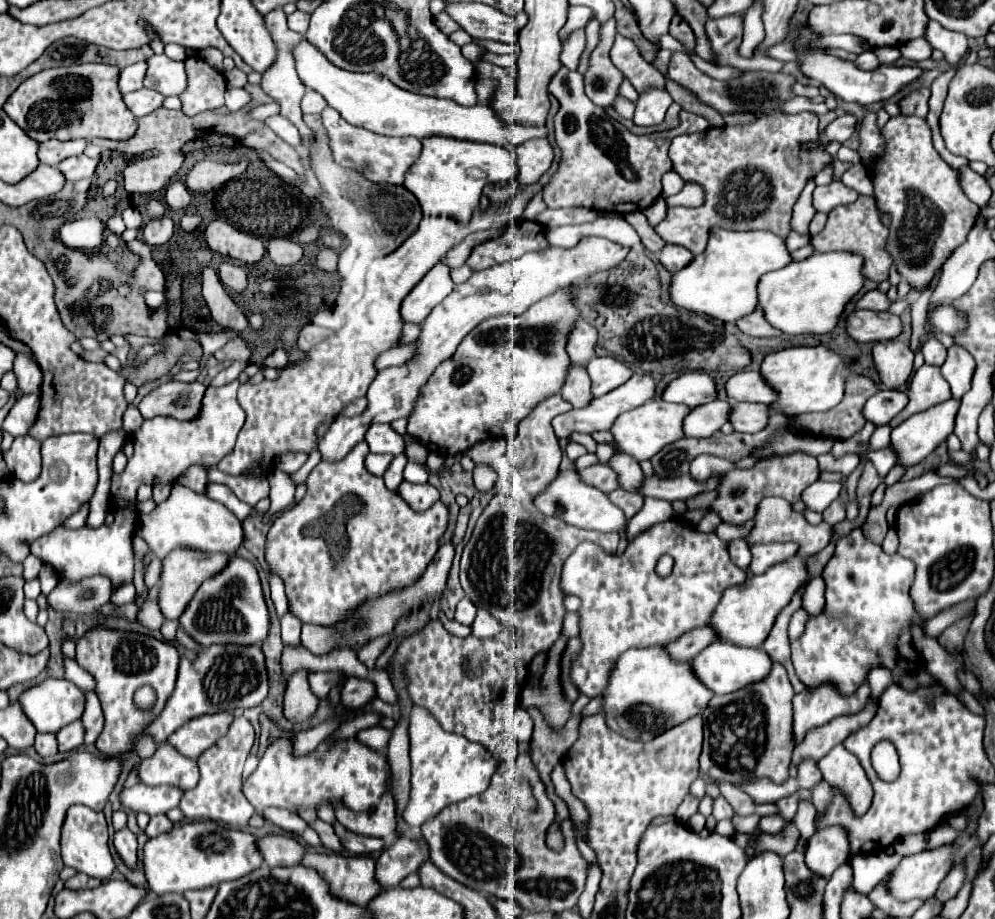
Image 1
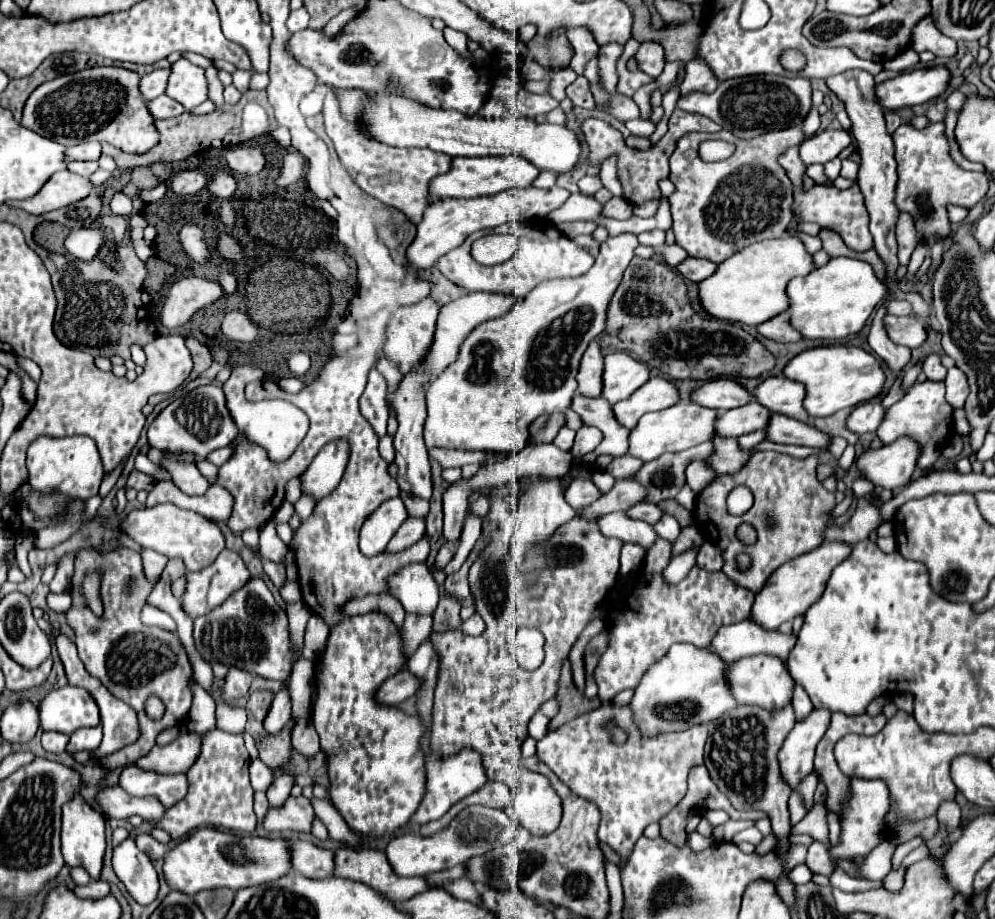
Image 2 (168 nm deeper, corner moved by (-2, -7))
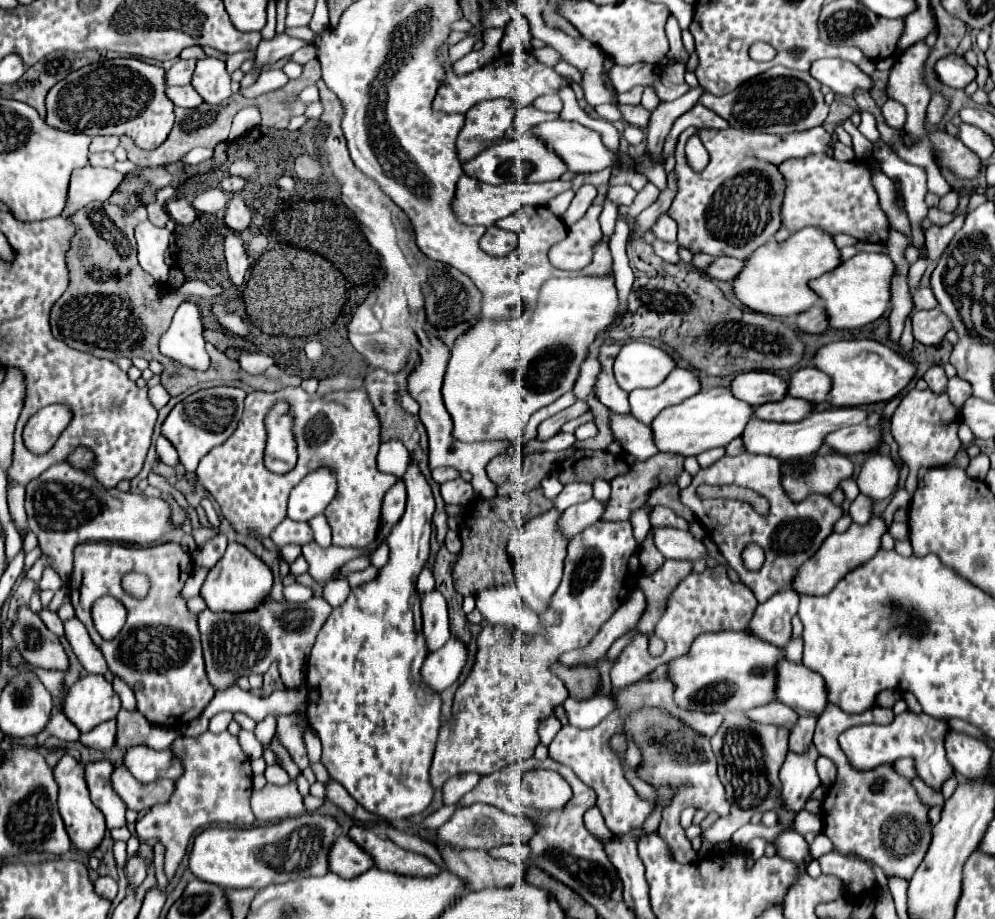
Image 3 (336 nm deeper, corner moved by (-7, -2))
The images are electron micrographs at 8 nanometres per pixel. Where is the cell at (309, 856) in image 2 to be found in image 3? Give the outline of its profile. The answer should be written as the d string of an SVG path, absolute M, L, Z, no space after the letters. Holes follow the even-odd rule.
M338 836L338 840L332 846L330 854L330 870L336 872L342 878L356 878L370 870L374 866L374 860L368 852L364 852L352 838Z

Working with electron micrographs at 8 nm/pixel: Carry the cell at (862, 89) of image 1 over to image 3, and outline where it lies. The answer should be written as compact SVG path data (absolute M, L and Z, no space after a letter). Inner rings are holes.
M950 54L936 64L936 74L946 86L952 88L966 88L976 78L976 68L972 68L964 56Z

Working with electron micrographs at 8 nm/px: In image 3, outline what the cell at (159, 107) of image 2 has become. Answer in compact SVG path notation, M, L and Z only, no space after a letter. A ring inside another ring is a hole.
M168 86L166 94L168 98L172 98L176 106L184 106L184 108L196 108L204 102L202 96L192 86Z

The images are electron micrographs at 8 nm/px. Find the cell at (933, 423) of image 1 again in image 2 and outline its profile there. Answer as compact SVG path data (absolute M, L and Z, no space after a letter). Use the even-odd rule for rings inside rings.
M899 437L881 449L867 449L857 465L863 475L883 489L899 489L911 481L923 447L913 437Z

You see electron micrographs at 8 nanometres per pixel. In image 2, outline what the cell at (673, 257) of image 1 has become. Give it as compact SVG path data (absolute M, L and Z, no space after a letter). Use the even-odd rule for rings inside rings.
M687 257L685 261L681 261L679 263L679 267L677 267L677 271L685 277L685 279L689 279L689 281L701 281L701 279L705 279L705 277L709 277L709 275L713 275L713 271L715 271L715 263L711 263L711 261L707 261L707 259L697 259L697 257Z

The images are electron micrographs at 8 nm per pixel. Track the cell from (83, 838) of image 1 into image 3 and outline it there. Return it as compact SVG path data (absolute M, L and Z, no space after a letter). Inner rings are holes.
M64 754L52 770L54 770L54 780L58 784L58 812L64 820L66 832L76 848L90 852L102 842L106 824L104 824L104 814L90 800L90 794L88 794L88 788L84 782L84 770L80 770L80 762L76 762L68 754Z

